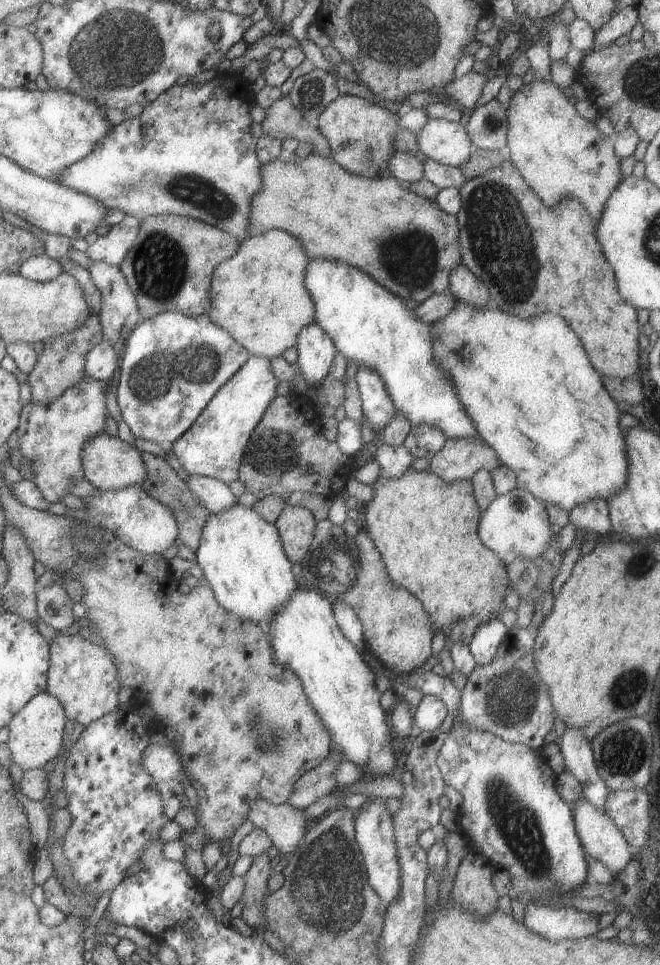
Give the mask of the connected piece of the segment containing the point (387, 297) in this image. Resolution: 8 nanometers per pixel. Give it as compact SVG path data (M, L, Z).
M309 259L303 282L314 306L314 321L327 333L336 350L346 359L354 360L357 367L370 368L380 376L393 401L394 410L403 413L409 419L410 426L421 423L436 426L444 432L446 439L466 436L480 438L463 410L450 380L434 363L430 325L417 320L412 311L401 303L401 298L385 290L360 268L333 259Z

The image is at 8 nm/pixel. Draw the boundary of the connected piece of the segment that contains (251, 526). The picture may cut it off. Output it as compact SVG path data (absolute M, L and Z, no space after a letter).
M233 503L221 512L211 513L204 522L200 543L195 550L196 562L202 570L202 577L212 588L215 600L227 611L240 619L249 619L264 630L268 638L267 624L270 616L290 597L297 588L297 580L291 572L292 562L286 557L283 545L274 524L268 523L262 516L239 503Z

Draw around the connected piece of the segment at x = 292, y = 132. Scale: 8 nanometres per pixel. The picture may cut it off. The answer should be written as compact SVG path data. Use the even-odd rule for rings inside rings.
M283 95L264 110L262 135L283 141L294 138L299 143L307 143L313 153L331 158L327 139L320 133L316 125L310 125L308 120L294 107L287 95Z

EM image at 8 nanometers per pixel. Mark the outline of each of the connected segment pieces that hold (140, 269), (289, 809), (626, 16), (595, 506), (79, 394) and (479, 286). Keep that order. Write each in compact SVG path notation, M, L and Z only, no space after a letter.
M189 217L142 218L134 241L118 266L135 297L141 318L145 320L163 311L207 314L211 273L220 262L237 252L239 243L228 232Z
M264 798L250 802L246 818L254 828L264 830L278 852L287 856L295 850L311 824L302 810L287 802L274 805Z
M622 4L610 19L594 30L594 46L603 47L611 44L619 36L629 33L637 20L638 12L635 10L635 6Z
M599 497L570 508L568 520L586 532L605 534L612 530L606 500Z
M83 377L68 388L59 398L47 404L29 401L20 411L16 431L16 446L22 459L33 461L34 477L31 481L48 503L60 502L68 486L83 477L80 463L82 444L104 429L106 404L103 398L104 382Z
M457 263L448 274L449 292L455 299L476 307L487 307L487 288L463 263Z

